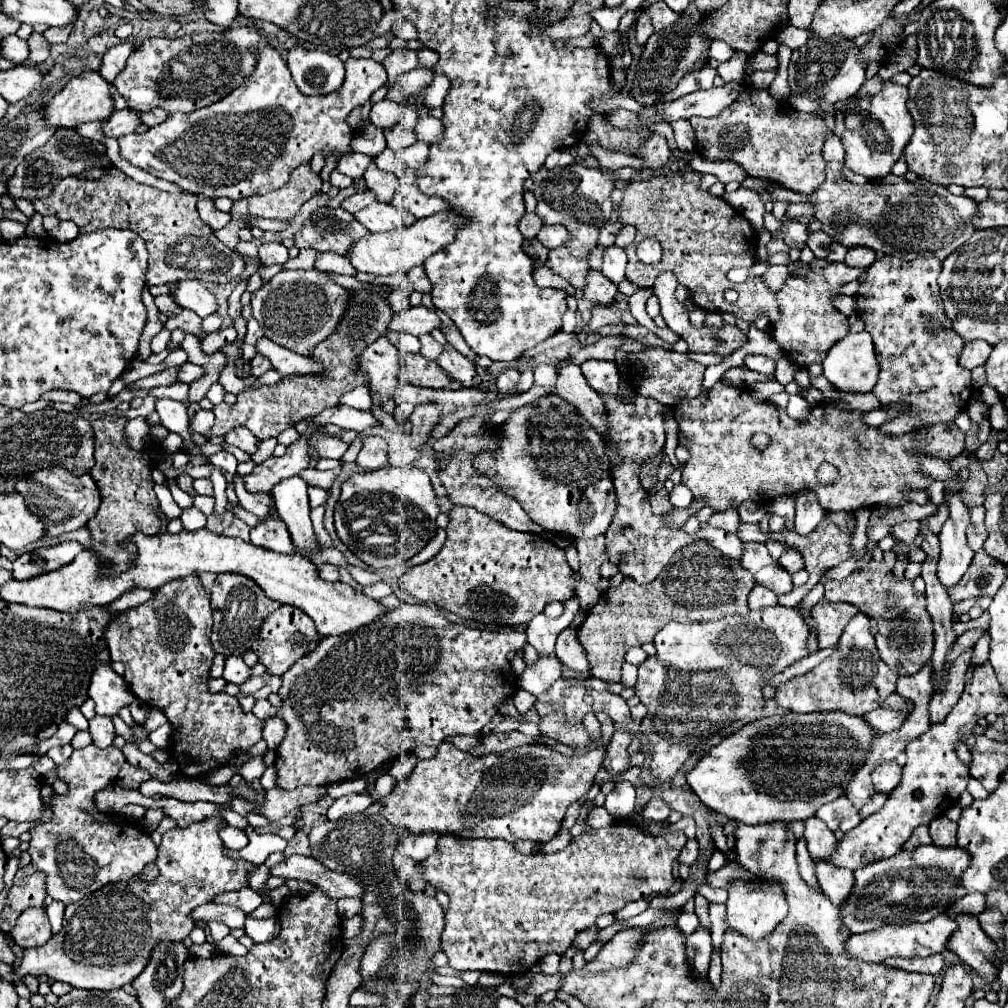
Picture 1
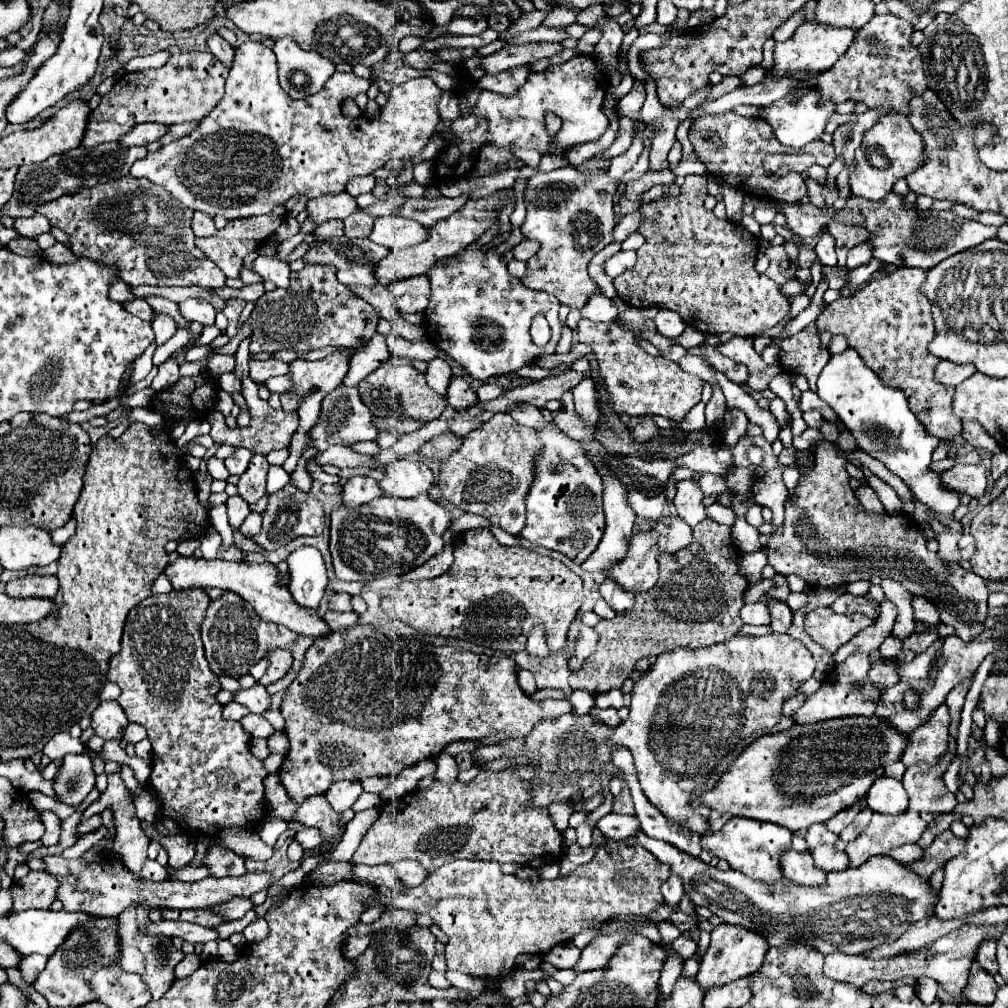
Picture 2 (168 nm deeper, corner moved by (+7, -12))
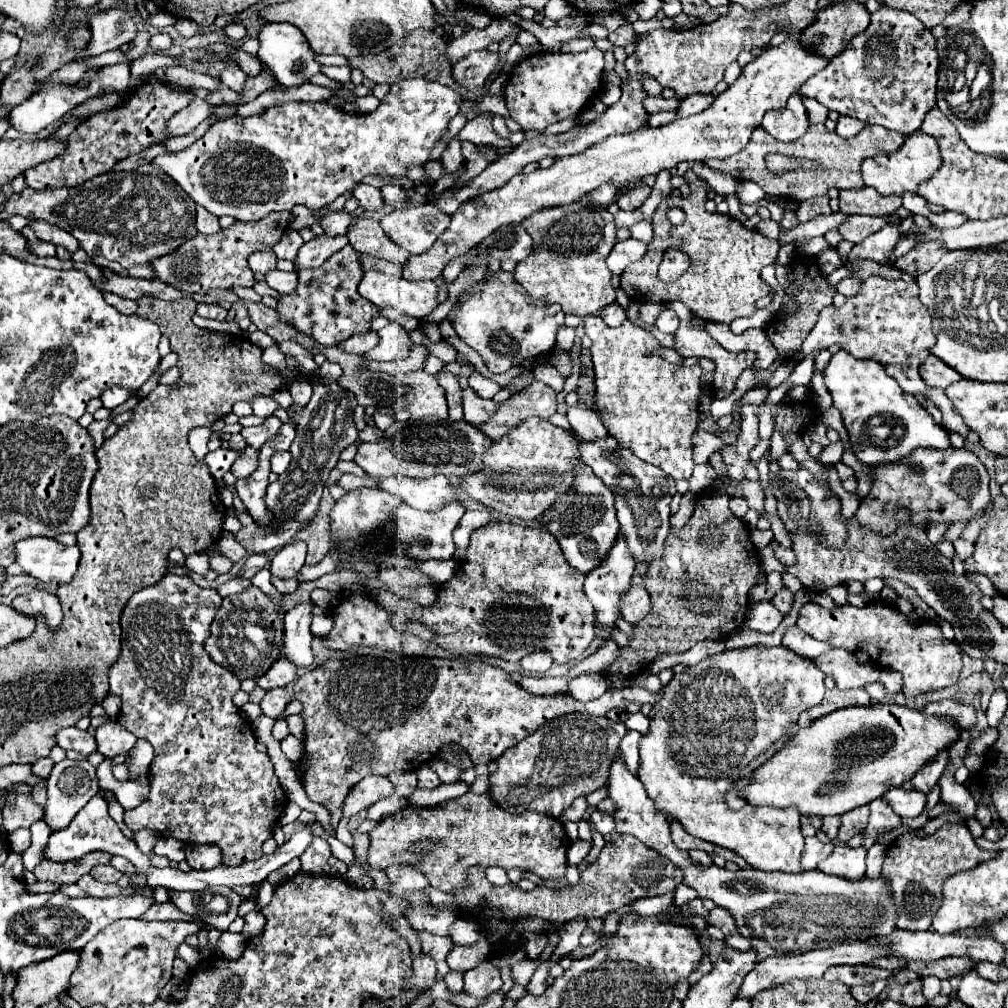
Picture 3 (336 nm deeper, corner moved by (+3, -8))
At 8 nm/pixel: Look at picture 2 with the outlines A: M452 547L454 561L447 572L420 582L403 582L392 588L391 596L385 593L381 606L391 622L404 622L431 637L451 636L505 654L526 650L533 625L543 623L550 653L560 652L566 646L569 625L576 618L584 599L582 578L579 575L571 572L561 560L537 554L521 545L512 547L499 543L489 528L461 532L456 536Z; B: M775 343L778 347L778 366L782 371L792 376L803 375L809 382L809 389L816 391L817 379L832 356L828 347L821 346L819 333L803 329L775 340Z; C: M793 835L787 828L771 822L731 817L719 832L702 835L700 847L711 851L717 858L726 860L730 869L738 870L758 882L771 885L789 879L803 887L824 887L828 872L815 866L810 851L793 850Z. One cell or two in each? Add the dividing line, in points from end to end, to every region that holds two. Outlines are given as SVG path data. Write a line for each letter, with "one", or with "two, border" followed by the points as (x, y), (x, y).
A: one
B: one
C: two, border (790, 847), (779, 859), (779, 865), (784, 878)

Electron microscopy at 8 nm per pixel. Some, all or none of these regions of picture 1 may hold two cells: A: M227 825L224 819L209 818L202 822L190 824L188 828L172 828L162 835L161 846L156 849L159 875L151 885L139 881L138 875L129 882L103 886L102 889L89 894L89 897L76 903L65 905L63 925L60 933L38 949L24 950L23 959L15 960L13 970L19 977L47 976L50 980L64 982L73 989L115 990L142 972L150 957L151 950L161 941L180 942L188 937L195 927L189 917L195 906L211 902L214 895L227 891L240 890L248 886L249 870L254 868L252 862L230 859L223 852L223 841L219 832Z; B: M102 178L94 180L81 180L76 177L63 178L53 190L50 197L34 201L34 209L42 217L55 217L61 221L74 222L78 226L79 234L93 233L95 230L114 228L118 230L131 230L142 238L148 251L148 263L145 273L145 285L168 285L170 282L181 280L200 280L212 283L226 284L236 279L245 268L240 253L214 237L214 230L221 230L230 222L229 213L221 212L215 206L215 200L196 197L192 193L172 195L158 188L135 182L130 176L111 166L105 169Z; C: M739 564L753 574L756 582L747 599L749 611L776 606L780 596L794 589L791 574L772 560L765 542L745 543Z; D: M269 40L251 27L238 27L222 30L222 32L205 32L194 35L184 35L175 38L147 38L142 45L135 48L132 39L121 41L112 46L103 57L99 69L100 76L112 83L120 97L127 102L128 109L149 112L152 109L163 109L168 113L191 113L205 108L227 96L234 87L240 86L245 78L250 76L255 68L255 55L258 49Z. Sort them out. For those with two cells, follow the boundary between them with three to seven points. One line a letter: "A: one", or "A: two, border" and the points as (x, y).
A: one
B: two, border (198, 198), (196, 200), (197, 214), (212, 231)
C: two, border (756, 585), (765, 586), (779, 596)
D: two, border (135, 48), (127, 57), (125, 66), (111, 82)

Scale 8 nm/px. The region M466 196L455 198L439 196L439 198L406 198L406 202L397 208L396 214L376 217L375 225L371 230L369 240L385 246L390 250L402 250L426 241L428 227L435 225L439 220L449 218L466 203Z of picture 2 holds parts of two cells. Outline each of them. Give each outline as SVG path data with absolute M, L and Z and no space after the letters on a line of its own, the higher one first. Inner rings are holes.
M439 196L439 198L406 198L406 202L399 206L396 215L413 220L421 226L430 227L449 218L466 203L466 196L455 198Z
M396 214L376 217L369 240L390 250L402 250L426 241L428 227Z

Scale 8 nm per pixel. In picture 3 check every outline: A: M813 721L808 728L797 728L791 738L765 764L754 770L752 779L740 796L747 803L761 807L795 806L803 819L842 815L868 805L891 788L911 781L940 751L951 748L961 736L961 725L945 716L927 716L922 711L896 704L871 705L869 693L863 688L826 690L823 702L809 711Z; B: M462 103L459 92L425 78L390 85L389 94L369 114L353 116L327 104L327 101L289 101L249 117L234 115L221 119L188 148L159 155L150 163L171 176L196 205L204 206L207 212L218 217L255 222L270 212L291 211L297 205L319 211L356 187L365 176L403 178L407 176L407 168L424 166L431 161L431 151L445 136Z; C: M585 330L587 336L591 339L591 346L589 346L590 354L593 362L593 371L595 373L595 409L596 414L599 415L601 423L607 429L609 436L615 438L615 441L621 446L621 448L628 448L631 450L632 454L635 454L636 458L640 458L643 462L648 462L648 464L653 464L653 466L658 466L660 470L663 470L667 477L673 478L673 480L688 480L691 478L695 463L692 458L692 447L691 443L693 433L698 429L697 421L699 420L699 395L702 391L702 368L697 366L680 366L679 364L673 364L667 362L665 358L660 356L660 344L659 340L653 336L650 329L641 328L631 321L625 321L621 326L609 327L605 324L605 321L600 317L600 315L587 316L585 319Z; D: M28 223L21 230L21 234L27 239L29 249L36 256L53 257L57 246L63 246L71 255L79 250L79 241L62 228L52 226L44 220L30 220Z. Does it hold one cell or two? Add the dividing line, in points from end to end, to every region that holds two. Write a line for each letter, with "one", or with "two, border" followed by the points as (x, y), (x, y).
A: two, border (870, 705), (843, 707), (813, 721)
B: one
C: one
D: two, border (28, 225), (38, 236), (55, 247)

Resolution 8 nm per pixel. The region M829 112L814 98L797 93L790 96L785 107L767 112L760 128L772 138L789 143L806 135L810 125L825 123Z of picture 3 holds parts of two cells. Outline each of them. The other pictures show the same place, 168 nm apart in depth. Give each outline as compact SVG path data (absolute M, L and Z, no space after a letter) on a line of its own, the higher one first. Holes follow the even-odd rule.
M802 95L790 96L787 105L780 110L771 110L763 117L760 128L780 142L789 143L806 135L810 122Z
M802 96L803 105L806 107L807 118L809 119L810 125L825 123L828 119L826 108L821 103L816 102L814 98Z

